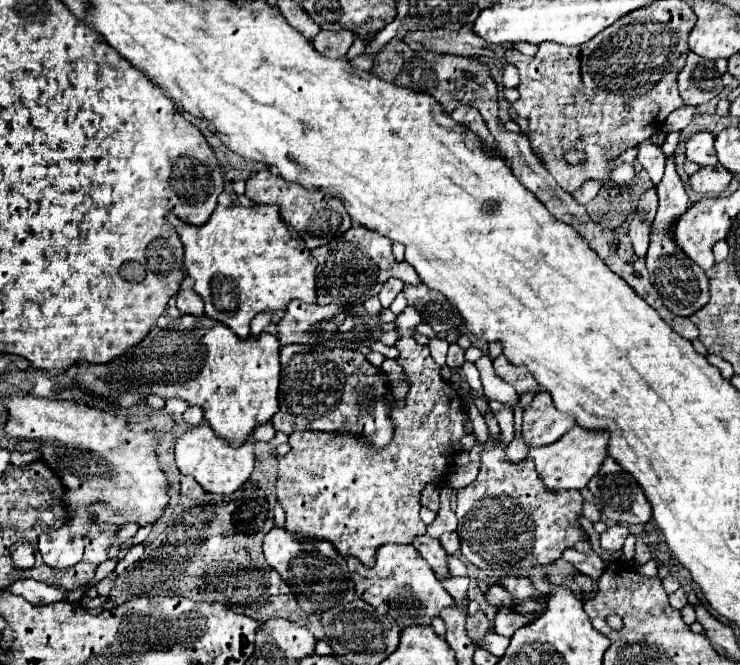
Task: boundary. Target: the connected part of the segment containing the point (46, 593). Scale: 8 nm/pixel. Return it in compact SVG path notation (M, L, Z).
M26 578L26 580L16 580L12 582L6 590L14 592L14 594L22 594L28 602L32 604L52 604L52 602L62 602L68 598L68 590L60 588L60 586L50 586L50 584L44 584L44 582L38 582L38 580L32 580L32 578Z

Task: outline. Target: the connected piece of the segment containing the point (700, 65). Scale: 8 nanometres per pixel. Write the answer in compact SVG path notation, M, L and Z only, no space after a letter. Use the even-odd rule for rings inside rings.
M690 52L686 66L678 76L678 86L684 104L698 106L710 102L714 96L722 92L722 74L718 72L714 62Z

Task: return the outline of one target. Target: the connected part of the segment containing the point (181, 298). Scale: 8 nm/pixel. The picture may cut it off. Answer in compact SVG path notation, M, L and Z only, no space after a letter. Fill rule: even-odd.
M190 286L180 288L180 294L174 298L174 304L182 314L192 314L192 316L202 316L204 314L202 298L198 298L198 294Z

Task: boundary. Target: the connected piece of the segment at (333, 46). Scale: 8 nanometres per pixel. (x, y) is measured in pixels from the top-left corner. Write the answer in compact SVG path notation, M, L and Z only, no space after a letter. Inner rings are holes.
M340 30L340 32L320 32L314 38L314 48L326 56L326 58L344 58L348 48L352 46L354 36L348 34L348 30Z

